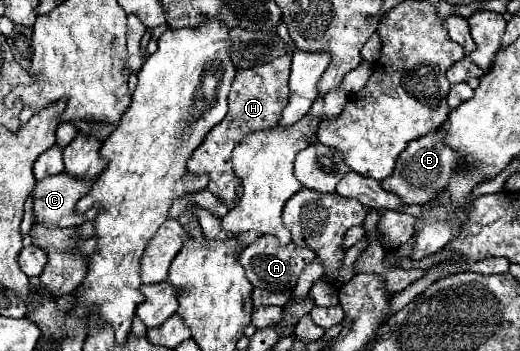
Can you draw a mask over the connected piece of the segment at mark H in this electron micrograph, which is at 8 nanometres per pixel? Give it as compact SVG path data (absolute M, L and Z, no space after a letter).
M278 57L270 63L256 65L250 69L238 69L230 95L228 95L228 113L222 123L218 123L204 139L204 143L194 151L188 161L188 171L194 175L208 173L210 175L210 191L222 201L232 205L236 197L236 187L240 179L232 169L232 149L252 131L274 127L282 115L282 109L288 105L288 75L290 75L290 57Z

